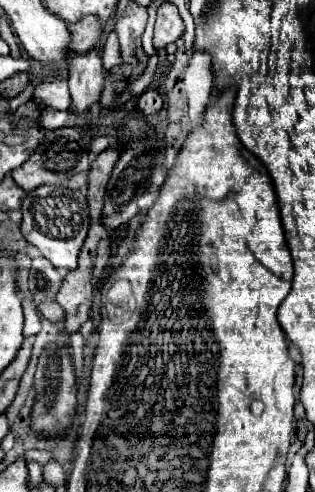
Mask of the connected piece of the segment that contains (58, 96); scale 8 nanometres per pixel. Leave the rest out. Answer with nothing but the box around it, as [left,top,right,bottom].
[34,80,70,110]

